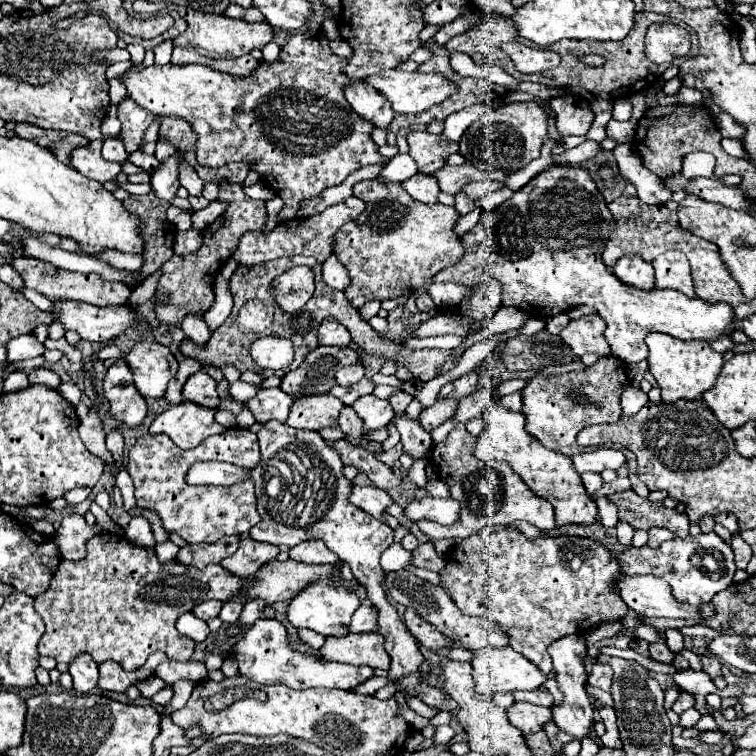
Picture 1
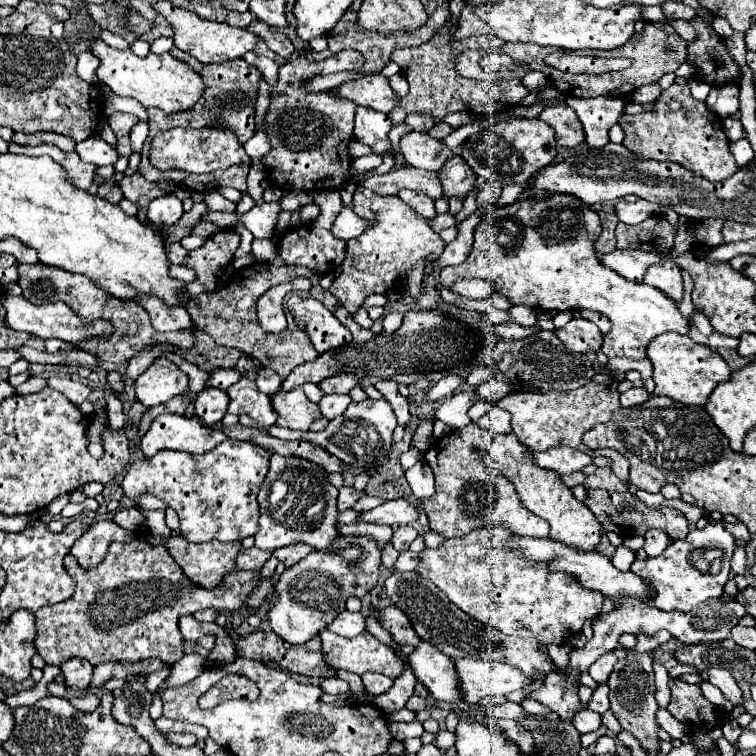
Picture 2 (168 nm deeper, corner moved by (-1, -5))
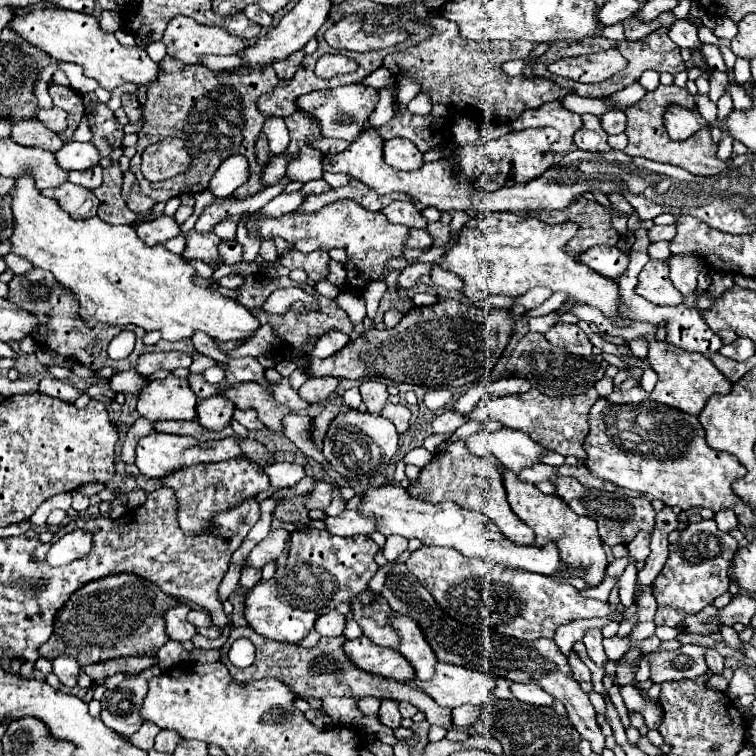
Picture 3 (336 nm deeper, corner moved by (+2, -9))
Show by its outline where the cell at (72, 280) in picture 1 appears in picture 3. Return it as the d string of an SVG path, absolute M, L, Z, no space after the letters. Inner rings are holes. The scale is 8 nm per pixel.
M39 268L23 274L23 276L13 276L13 280L9 282L9 300L13 304L17 304L19 308L23 310L29 310L33 314L45 314L49 316L49 324L47 324L47 332L43 334L33 334L35 340L43 342L41 346L43 348L51 348L51 350L57 350L59 354L63 356L71 356L71 358L77 358L81 364L85 364L87 368L91 370L99 370L103 366L111 366L115 370L133 370L135 368L135 362L137 358L143 354L143 352L169 352L169 350L179 350L179 352L185 352L189 356L193 356L197 350L193 346L191 340L179 340L179 342L167 342L167 340L161 340L157 342L155 346L145 346L143 344L143 336L145 336L145 330L139 328L139 326L133 326L131 330L137 334L137 344L135 344L135 350L131 352L129 358L125 360L111 360L107 356L107 344L111 342L111 338L115 334L119 334L121 330L125 330L125 326L108 326L107 324L98 324L95 328L87 327L87 324L83 324L83 320L79 320L79 304L75 304L75 296L71 296L71 292L67 292L67 288L59 286L59 282L55 280L55 276L51 276L51 272L43 272Z

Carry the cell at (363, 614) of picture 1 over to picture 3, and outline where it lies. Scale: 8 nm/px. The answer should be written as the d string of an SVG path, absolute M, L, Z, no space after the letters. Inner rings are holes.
M333 610L333 612L327 612L325 616L319 616L319 620L315 622L315 630L321 636L343 636L345 624L347 624L345 616Z

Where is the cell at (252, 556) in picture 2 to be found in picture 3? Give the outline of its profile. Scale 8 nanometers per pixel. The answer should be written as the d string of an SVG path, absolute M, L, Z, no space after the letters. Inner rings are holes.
M245 566L245 568L241 570L241 586L245 586L245 588L253 588L259 580L261 580L261 568Z

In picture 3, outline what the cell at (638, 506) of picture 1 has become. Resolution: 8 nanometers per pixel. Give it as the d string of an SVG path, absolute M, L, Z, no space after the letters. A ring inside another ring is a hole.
M557 476L551 480L557 486L557 496L563 498L577 514L591 516L597 526L599 526L599 536L605 544L615 546L615 544L629 544L637 532L653 532L655 528L655 510L651 502L643 496L619 496L595 488L585 488L579 480L567 478L567 476Z

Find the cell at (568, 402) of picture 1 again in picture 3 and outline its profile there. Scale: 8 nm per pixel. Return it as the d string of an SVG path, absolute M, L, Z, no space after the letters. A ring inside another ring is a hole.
M535 388L525 392L525 404L509 404L509 398L483 398L475 410L471 412L471 418L475 420L497 420L505 428L515 428L531 436L535 442L541 446L561 454L561 456L577 456L579 460L585 460L585 436L589 430L589 408L599 400L599 394L595 388L587 390L585 394L579 396L557 396L549 398Z

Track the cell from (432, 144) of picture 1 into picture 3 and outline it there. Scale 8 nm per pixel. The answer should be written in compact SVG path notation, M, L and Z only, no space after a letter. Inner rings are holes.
M407 138L387 140L383 154L385 162L397 170L419 170L423 166L423 152L419 152Z

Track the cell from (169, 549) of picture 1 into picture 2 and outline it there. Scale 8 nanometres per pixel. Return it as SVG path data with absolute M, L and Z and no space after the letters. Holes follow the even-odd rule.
M136 504L136 508L146 518L146 526L148 526L148 532L152 536L162 536L162 538L170 536L170 528L166 526L166 520L164 520L164 516L166 516L164 510L146 510L146 508L142 508L138 504Z

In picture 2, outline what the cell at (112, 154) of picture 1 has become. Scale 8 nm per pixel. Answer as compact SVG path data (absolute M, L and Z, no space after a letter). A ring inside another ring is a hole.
M96 134L86 138L86 140L82 140L82 142L78 142L76 144L76 152L78 152L82 162L96 164L96 166L114 164L118 160L118 152Z

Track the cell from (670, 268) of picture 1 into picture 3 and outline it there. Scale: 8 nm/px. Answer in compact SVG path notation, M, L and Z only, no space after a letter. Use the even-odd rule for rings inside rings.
M649 260L645 264L635 292L659 306L677 306L683 302L683 296L669 278L669 268L659 260Z

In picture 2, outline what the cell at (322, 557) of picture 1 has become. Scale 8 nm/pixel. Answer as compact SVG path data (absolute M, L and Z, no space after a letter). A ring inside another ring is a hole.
M296 542L296 544L290 544L290 546L278 548L278 550L274 550L272 554L274 554L280 562L284 562L286 566L292 566L292 564L296 564L298 560L302 560L304 556L308 556L308 554L310 554L310 550L314 550L314 548L310 548L308 544Z

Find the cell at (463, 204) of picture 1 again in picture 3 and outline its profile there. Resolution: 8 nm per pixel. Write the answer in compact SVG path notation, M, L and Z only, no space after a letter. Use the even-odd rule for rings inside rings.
M421 228L421 230L411 230L411 236L407 240L407 248L427 248L431 246L431 234Z

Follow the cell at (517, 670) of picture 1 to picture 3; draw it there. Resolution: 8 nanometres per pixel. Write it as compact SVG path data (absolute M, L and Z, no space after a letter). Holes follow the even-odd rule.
M437 662L435 676L427 682L415 680L439 706L459 708L463 704L483 704L497 688L499 676L489 676L479 670L469 670L455 664Z

